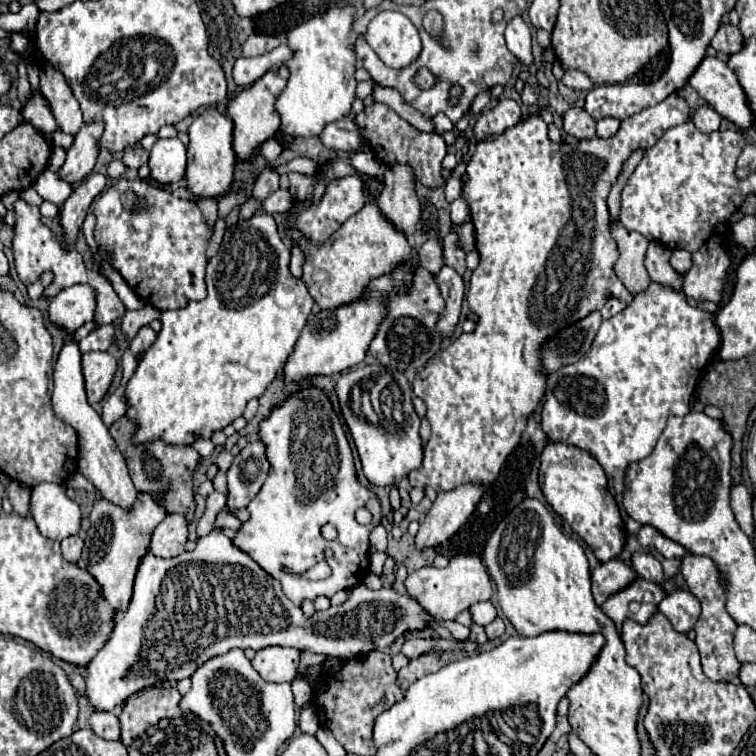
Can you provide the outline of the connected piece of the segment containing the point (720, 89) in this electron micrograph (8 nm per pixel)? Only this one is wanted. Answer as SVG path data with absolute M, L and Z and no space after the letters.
M704 57L688 83L704 97L724 119L746 129L752 127L752 111L734 71L718 57Z

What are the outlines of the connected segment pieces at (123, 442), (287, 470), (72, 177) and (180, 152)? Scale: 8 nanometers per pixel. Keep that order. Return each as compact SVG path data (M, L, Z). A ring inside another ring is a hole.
M120 417L120 421L114 421L110 425L110 433L124 455L124 461L128 465L132 483L136 491L146 493L164 493L164 507L168 513L182 513L188 521L194 517L194 493L192 493L192 473L200 461L200 455L190 445L168 445L164 441L148 441L144 445L134 445L132 435L136 433L136 425L128 421L128 417Z
M314 387L298 391L294 397L284 401L280 407L276 407L266 421L260 423L260 439L268 447L268 459L270 459L270 475L258 495L250 501L246 507L250 511L250 519L242 523L242 527L236 531L236 537L232 543L250 555L266 573L270 573L276 581L280 581L284 595L294 603L302 605L304 599L314 601L316 597L332 597L340 589L352 589L364 581L368 575L368 535L370 531L380 523L380 503L376 495L362 487L356 477L352 449L348 445L346 433L342 429L342 423L338 415L334 413L328 397ZM366 507L372 513L370 525L358 525L354 519L356 509ZM324 523L332 523L338 529L338 537L334 541L324 541L320 535L320 529ZM330 547L334 551L328 565L332 565L332 575L326 581L304 581L294 575L286 575L282 567L290 567L294 573L304 573L306 569L314 567L316 563L324 561L324 549Z
M90 123L80 129L80 133L74 137L72 149L68 149L64 165L58 169L60 179L76 185L90 175L98 157L98 137L102 129L102 123Z
M158 139L150 149L150 177L160 185L174 185L182 181L186 171L186 147L174 139Z

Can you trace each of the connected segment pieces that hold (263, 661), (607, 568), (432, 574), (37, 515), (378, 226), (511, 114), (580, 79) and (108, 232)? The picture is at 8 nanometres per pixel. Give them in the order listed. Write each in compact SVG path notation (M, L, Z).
M290 647L260 649L252 659L252 667L264 681L294 681L300 661L300 651Z
M618 559L600 563L592 571L592 595L594 595L596 605L602 605L610 595L626 589L636 577L638 577L638 573L634 571L634 567L618 561Z
M458 555L450 559L450 565L444 569L422 567L410 573L406 579L406 589L420 603L420 607L438 621L452 621L460 611L468 609L478 601L488 601L492 597L492 583L488 569L480 557L472 555Z
M58 483L32 487L30 515L48 539L62 541L80 531L80 507L66 497L66 487Z
M376 201L368 203L362 211L350 217L324 245L308 245L300 239L306 251L304 283L308 293L322 309L338 309L364 297L368 283L376 277L392 273L398 265L414 259L414 249L408 245L404 233L394 229L380 213Z
M502 99L498 105L480 115L474 125L474 139L482 141L488 135L498 135L520 121L520 105L514 99Z
M566 69L562 83L570 89L576 89L576 91L590 91L594 87L594 83L590 81L590 77L586 73L572 71L572 69Z
M118 179L96 197L94 217L98 249L110 255L110 265L144 303L166 311L206 297L206 247L212 231L194 201L178 199L170 191L150 185L146 179Z

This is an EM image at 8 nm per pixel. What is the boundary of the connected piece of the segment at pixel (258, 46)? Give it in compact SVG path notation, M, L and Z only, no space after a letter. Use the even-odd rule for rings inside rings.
M250 35L244 45L242 45L242 55L244 57L256 57L256 55L264 55L272 49L276 49L280 45L280 39L278 37L272 37L272 35Z

